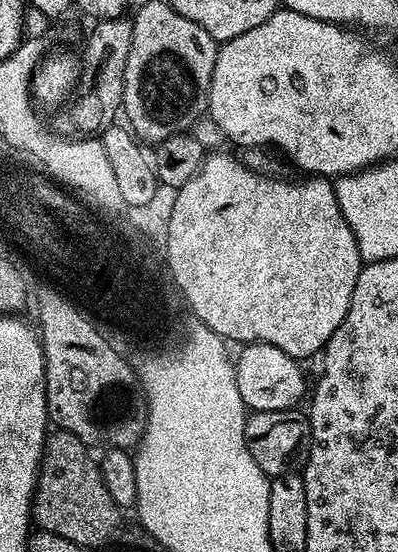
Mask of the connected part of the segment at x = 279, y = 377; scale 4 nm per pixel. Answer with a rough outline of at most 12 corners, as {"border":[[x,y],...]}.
{"border":[[271,343],[240,346],[246,410],[283,412],[307,397],[298,358]]}

